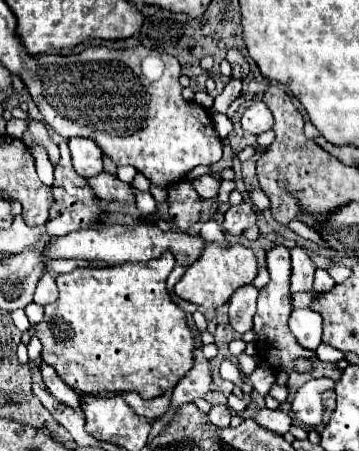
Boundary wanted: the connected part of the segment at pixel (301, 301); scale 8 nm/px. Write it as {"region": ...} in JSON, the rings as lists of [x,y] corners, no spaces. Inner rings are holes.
{"region":[[[313,289],[307,293],[297,293],[297,295],[293,295],[293,307],[309,307],[317,295],[319,293]]]}

